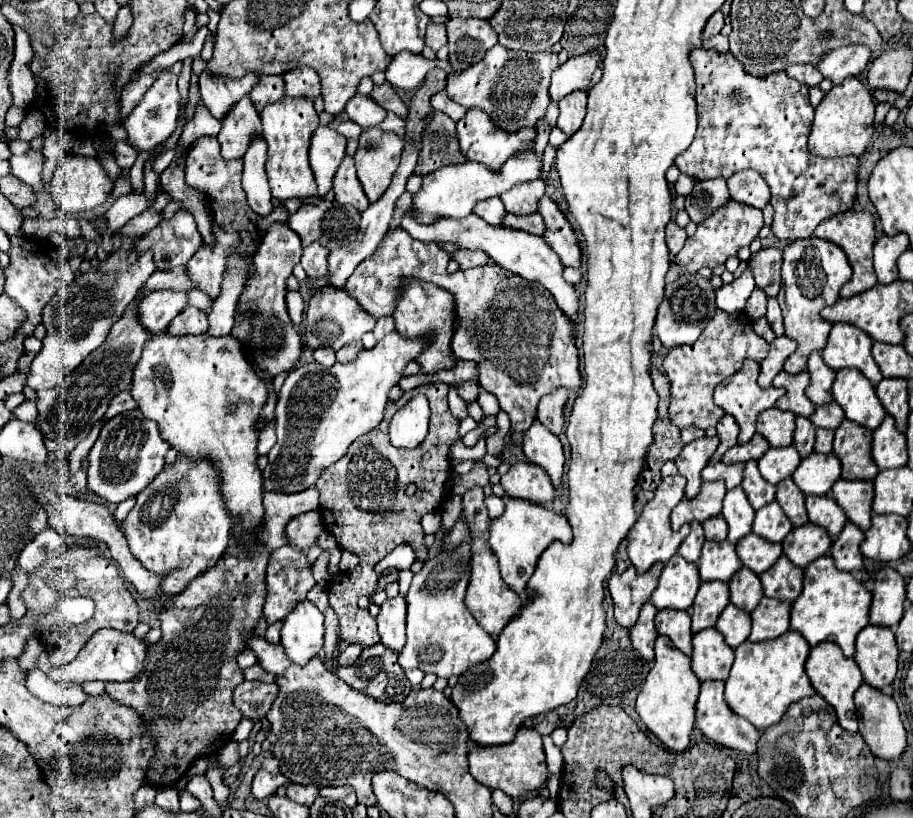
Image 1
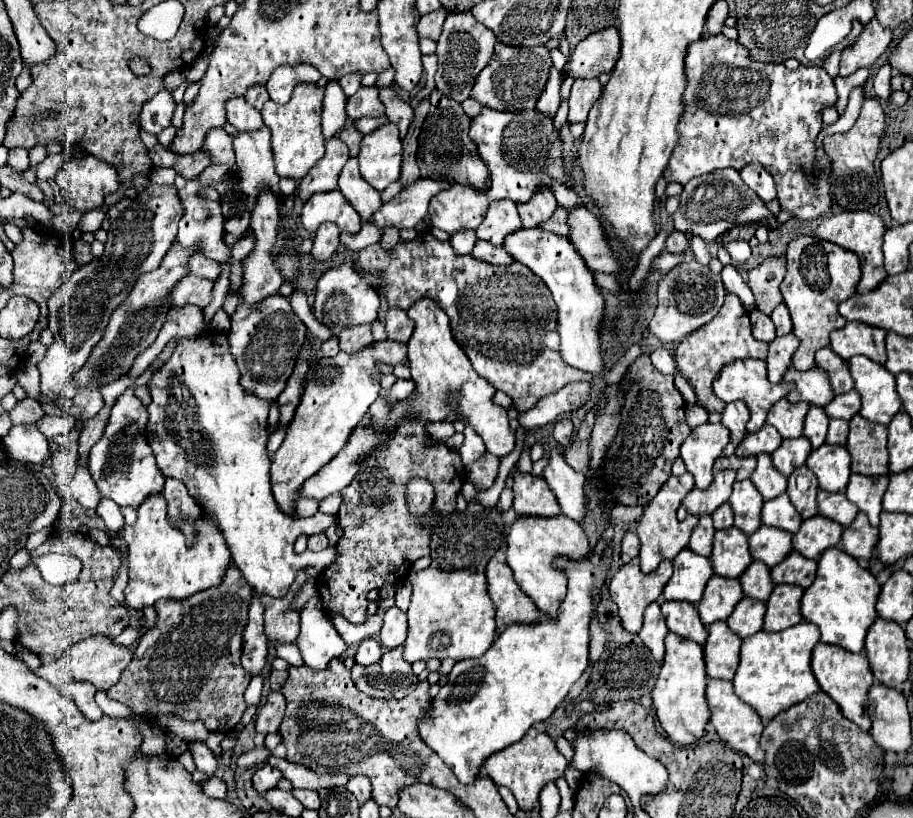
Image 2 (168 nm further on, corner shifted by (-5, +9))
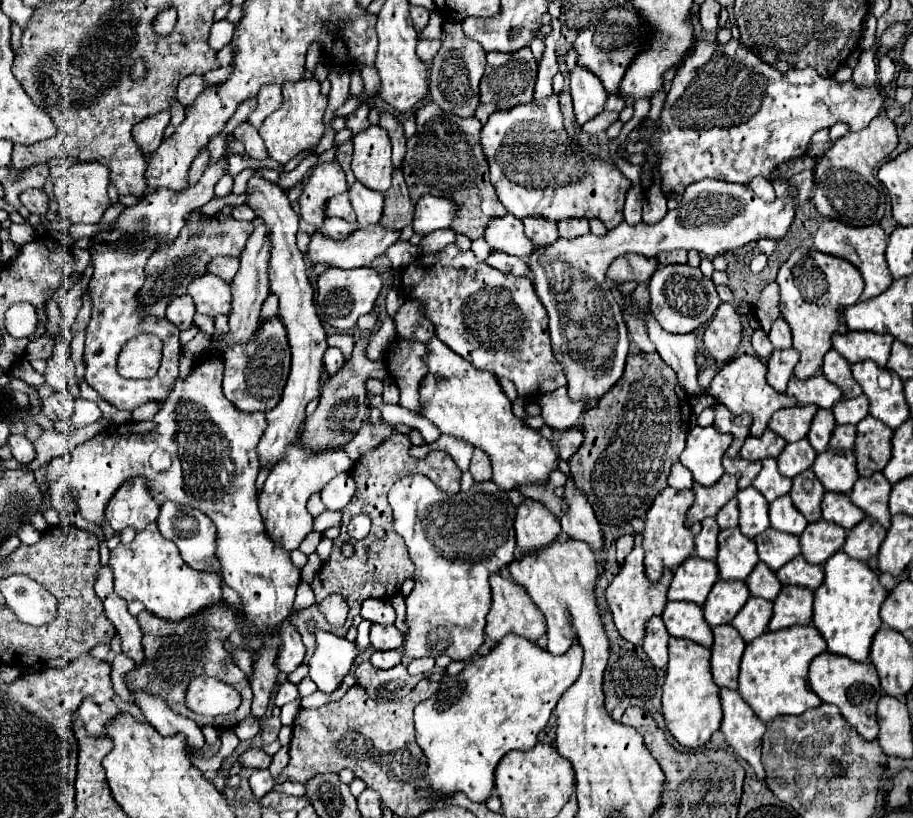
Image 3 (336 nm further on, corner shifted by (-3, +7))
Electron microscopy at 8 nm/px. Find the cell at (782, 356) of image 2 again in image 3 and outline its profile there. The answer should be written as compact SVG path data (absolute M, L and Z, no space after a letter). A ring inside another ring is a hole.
M784 348L784 350L774 350L770 354L770 360L766 360L768 366L768 384L778 390L786 392L786 384L792 376L792 370L800 358L800 352L796 348Z

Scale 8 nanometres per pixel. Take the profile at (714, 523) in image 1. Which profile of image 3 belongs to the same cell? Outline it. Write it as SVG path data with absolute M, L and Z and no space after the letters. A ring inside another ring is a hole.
M732 498L726 506L722 506L722 510L716 516L720 528L734 528L738 526L738 502L736 498Z

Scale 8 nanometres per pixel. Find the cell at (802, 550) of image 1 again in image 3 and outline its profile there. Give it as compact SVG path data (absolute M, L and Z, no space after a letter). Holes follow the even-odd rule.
M818 520L808 524L808 528L800 534L802 556L810 564L824 564L834 552L842 548L846 540L846 530L834 522Z

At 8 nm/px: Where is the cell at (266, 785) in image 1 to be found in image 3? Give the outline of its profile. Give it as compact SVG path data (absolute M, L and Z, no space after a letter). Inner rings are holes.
M256 770L250 776L250 788L254 792L256 798L262 798L264 794L268 794L270 790L274 790L276 780L272 778L272 774L268 770Z

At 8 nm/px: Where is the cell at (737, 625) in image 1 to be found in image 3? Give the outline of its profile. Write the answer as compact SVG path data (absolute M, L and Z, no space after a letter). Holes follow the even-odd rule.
M750 596L750 600L742 606L742 610L732 620L732 626L740 632L744 642L752 642L754 638L766 632L770 616L772 616L772 602Z

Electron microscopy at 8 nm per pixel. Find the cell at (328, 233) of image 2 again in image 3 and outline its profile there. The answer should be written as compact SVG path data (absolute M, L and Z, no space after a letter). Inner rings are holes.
M324 218L324 224L320 226L322 236L330 236L334 240L346 240L348 234L354 230L356 226L344 222L342 218Z

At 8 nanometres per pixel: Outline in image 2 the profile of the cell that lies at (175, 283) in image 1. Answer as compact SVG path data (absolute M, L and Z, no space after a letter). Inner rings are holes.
M194 254L190 258L190 274L216 280L220 276L220 272L222 272L222 264L206 258L204 254Z

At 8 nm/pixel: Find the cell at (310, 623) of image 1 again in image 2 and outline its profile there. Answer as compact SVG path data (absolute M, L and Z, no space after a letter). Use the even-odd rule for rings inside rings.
M312 598L300 614L298 648L310 668L326 670L334 658L342 658L348 644L332 626L330 618L320 610L320 598Z

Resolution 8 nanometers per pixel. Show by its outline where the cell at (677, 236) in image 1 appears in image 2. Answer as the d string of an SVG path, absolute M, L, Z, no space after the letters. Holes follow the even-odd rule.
M672 232L672 234L666 238L666 246L664 246L666 252L670 252L670 254L684 254L686 248L688 248L688 240L686 240L684 234Z

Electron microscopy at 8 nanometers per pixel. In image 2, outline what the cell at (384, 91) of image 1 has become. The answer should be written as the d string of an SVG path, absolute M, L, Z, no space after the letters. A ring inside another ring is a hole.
M382 88L380 94L378 94L378 98L380 98L380 102L386 108L384 116L388 118L388 122L394 122L398 126L400 138L404 138L406 132L408 132L408 126L412 122L412 116L414 116L412 108L406 102L402 102L392 88Z

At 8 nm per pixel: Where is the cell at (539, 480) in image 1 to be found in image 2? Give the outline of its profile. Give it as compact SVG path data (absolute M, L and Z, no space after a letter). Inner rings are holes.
M516 472L514 478L514 510L518 518L524 516L540 516L552 518L560 514L558 502L544 482L544 478L534 478L532 474Z

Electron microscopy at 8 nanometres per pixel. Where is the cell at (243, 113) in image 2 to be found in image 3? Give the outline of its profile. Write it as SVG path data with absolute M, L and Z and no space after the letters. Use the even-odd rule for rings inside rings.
M246 122L238 124L238 128L234 130L234 136L242 136L242 144L244 144L246 154L250 158L268 158L264 140L262 140L262 136L258 134L258 130L252 124L246 124Z

